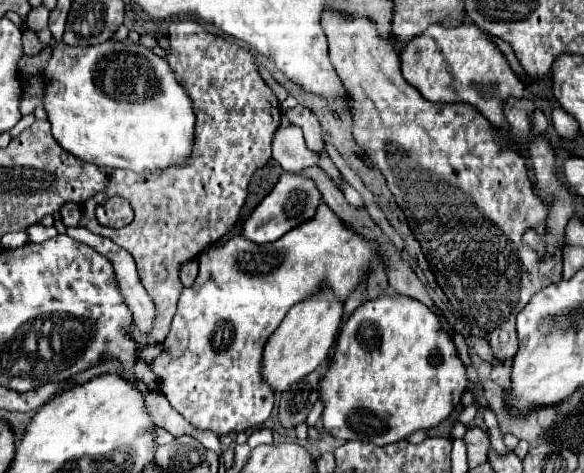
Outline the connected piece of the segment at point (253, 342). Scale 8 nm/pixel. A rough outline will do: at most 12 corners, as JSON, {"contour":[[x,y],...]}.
{"contour":[[323,203],[237,235],[183,289],[161,393],[215,435],[273,409],[259,367],[299,299],[349,297],[375,245]]}

